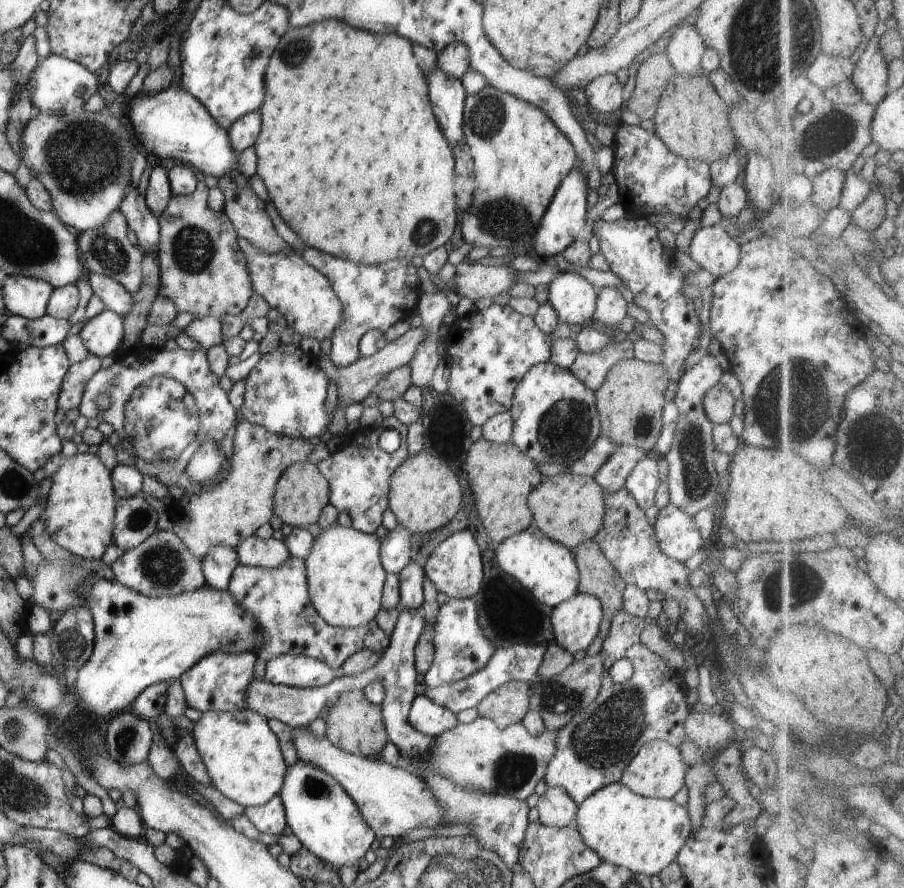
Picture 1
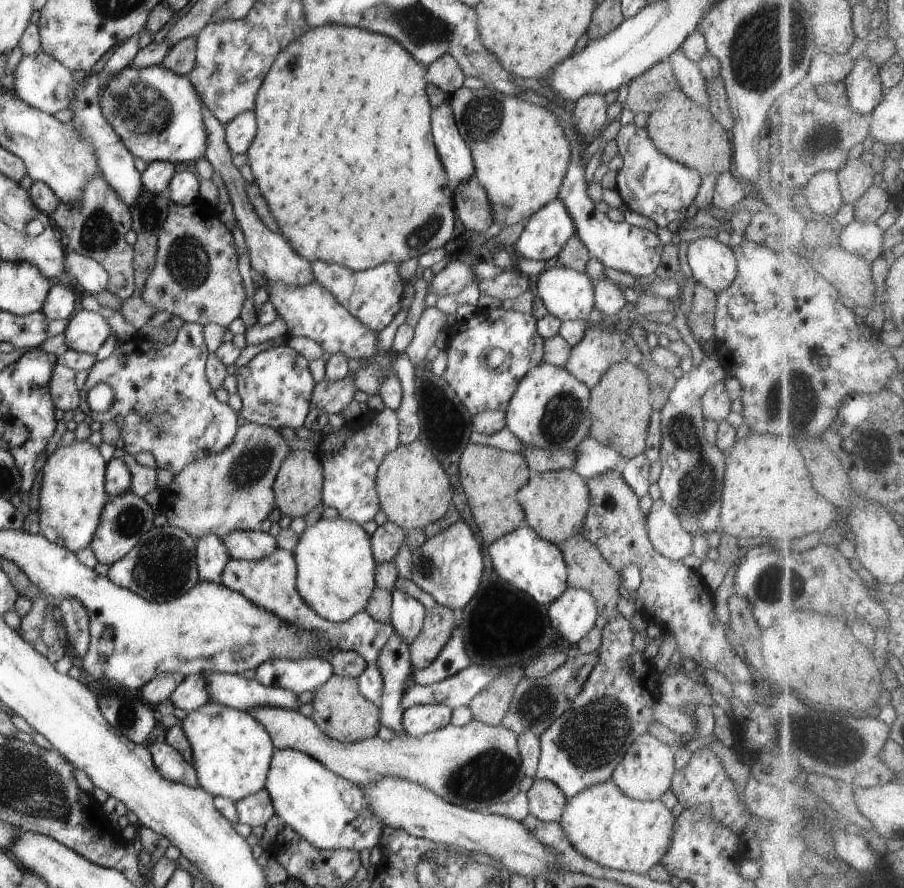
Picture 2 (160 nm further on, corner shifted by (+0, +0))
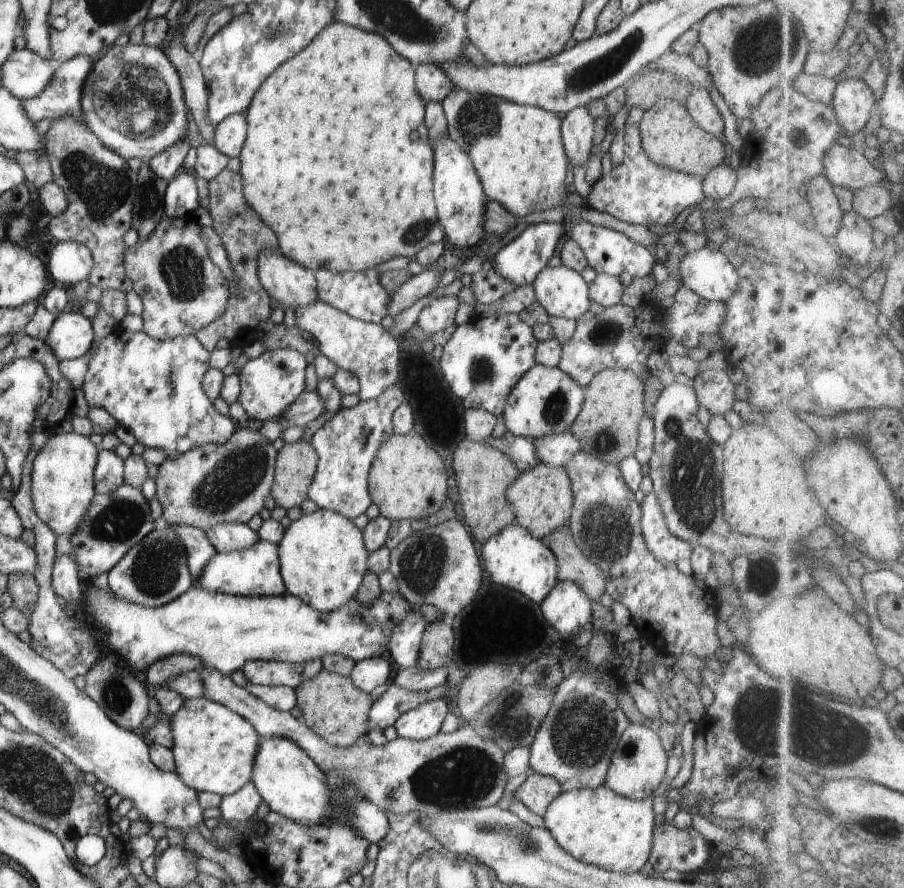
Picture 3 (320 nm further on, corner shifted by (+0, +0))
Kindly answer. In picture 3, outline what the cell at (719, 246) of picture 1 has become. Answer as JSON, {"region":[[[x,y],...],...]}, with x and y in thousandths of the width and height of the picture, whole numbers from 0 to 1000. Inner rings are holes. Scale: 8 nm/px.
{"region":[[[780,277],[758,286],[750,311],[756,322],[787,340],[802,342],[816,327],[815,304],[803,286]]]}

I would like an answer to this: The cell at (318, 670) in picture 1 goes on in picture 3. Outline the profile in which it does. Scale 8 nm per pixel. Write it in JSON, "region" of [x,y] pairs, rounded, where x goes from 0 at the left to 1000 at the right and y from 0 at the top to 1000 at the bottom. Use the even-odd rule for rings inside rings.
{"region":[[[354,742],[326,748],[315,744],[277,744],[267,753],[274,769],[288,773],[312,773],[323,776],[334,773],[356,757]]]}

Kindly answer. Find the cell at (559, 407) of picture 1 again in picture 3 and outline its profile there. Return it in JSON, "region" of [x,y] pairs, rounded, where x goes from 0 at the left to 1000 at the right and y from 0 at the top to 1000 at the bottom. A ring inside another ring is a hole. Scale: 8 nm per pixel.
{"region":[[[593,410],[573,428],[562,446],[555,466],[561,486],[590,495],[602,493],[604,489],[628,489],[642,466],[647,446],[646,436],[619,414]]]}

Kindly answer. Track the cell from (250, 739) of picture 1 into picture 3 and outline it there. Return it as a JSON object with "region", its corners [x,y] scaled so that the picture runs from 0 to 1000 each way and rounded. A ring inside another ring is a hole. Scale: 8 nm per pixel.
{"region":[[[227,785],[206,787],[201,797],[190,805],[187,813],[195,856],[194,872],[218,892],[232,892],[252,896],[279,881],[281,854],[290,836],[283,820],[250,795],[244,795]]]}

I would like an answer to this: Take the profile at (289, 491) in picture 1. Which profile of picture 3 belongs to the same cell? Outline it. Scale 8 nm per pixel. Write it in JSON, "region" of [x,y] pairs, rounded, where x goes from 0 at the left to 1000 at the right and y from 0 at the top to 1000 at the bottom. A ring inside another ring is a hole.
{"region":[[[338,492],[324,500],[315,500],[308,509],[303,545],[299,550],[299,557],[306,570],[316,575],[334,570],[341,562],[341,550],[347,534],[351,534],[352,520],[352,511]]]}

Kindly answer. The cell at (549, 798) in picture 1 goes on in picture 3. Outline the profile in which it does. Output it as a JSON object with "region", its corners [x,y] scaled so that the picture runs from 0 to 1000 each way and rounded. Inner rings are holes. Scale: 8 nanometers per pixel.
{"region":[[[591,870],[583,876],[567,895],[586,914],[601,920],[604,912],[606,912],[606,908],[619,894],[623,894],[623,892],[619,883],[613,876]]]}

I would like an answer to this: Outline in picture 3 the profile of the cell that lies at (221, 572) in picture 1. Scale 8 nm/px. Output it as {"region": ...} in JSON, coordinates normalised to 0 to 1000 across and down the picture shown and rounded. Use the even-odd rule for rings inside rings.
{"region":[[[189,592],[189,595],[197,604],[197,608],[201,608],[201,613],[206,615],[206,635],[212,652],[219,653],[223,649],[223,642],[228,640],[228,635],[232,635],[232,631],[241,619],[232,613],[228,599],[221,595],[210,592]]]}

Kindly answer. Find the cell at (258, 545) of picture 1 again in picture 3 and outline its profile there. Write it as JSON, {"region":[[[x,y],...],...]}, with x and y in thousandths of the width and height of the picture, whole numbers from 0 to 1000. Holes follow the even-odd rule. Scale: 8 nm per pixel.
{"region":[[[246,589],[228,597],[230,609],[241,623],[268,622],[288,610],[288,604],[273,590]]]}

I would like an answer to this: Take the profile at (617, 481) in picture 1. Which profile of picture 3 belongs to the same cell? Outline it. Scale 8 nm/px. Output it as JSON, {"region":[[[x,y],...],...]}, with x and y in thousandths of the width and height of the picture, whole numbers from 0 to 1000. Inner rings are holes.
{"region":[[[604,489],[602,493],[591,495],[591,509],[600,518],[600,521],[613,525],[624,526],[635,511],[646,509],[645,499],[628,489]]]}

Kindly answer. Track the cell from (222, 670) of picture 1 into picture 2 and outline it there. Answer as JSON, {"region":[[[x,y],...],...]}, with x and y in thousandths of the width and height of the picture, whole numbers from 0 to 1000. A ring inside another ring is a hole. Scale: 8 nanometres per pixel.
{"region":[[[211,759],[204,762],[204,766],[188,782],[188,791],[194,796],[201,797],[206,802],[220,798],[225,793],[232,792],[233,786],[229,777],[227,759]]]}

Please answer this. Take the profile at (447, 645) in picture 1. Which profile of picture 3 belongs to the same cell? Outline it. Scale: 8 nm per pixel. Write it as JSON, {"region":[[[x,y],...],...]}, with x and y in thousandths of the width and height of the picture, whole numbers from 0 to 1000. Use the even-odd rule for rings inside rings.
{"region":[[[493,750],[481,755],[463,755],[461,751],[442,753],[434,760],[433,769],[447,777],[469,779],[478,777],[487,770],[494,768],[496,755]]]}

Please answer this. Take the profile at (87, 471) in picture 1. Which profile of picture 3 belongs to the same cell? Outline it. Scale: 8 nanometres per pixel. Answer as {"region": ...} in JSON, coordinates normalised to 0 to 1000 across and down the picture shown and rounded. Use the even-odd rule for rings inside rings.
{"region":[[[82,485],[75,489],[61,486],[44,505],[35,523],[35,569],[40,580],[62,604],[80,604],[106,559],[104,527],[108,523],[108,511],[111,505],[98,492]]]}

